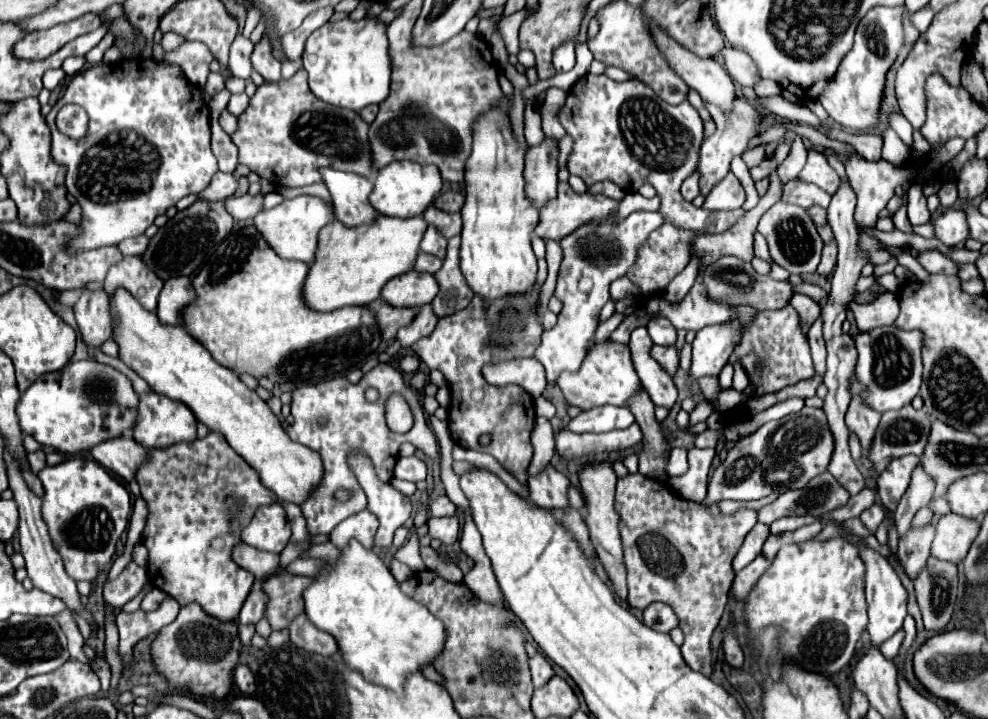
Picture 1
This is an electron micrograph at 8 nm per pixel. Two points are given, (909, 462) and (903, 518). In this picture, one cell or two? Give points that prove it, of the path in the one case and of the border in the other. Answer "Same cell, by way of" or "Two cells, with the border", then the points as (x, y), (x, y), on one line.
Two cells, with the border (893, 515), (900, 499), (902, 499), (910, 486), (914, 469), (920, 464)

